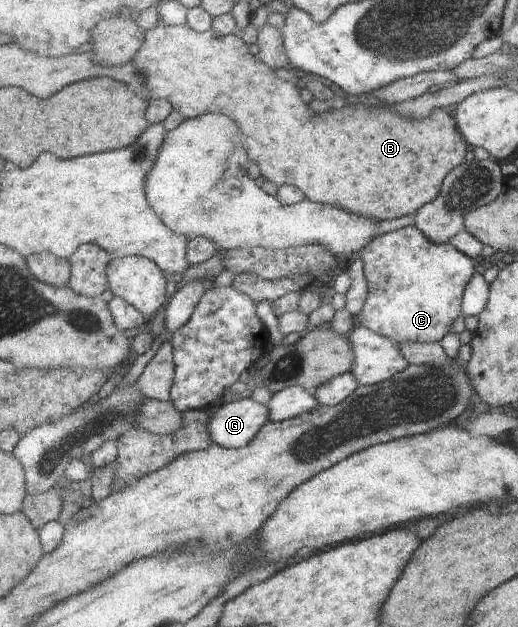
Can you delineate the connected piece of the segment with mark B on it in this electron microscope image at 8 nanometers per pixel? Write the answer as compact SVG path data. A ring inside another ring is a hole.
M159 23L154 29L147 30L145 42L134 61L141 68L143 76L145 76L145 84L142 85L144 88L138 90L139 94L142 94L148 100L168 100L173 105L174 110L185 116L185 119L195 118L195 116L201 116L201 114L207 114L207 112L219 114L223 112L229 118L235 119L237 126L241 128L241 134L244 140L243 144L246 146L248 154L251 154L250 162L259 164L261 174L278 187L287 184L295 185L303 191L307 199L317 204L331 204L331 206L341 204L341 208L347 212L351 212L351 214L373 217L379 221L401 218L401 216L416 213L422 206L433 202L442 193L445 177L452 170L455 170L455 168L466 162L467 144L463 144L465 142L463 140L464 136L461 136L457 132L456 120L453 120L449 114L445 114L443 109L435 110L432 116L425 121L411 121L408 118L399 116L391 108L387 108L386 104L380 104L370 99L350 99L341 104L351 104L351 106L345 106L341 110L331 110L331 112L317 114L315 110L311 110L309 104L305 104L305 100L301 96L302 85L299 85L295 77L288 80L279 78L275 74L275 70L267 66L267 63L263 62L262 58L259 58L258 55L251 54L249 44L245 40L241 40L239 35L219 36L213 29L209 32L200 33L199 31L191 30L191 27L187 24L183 26L171 26Z

